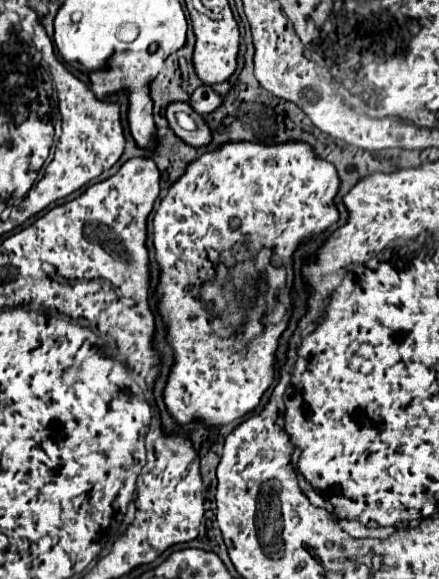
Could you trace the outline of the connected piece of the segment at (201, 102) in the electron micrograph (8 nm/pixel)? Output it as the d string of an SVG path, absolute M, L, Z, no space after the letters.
M200 86L200 88L196 88L194 92L192 92L192 96L190 96L190 106L198 112L198 114L208 114L210 110L216 110L218 108L218 102L220 102L222 98L220 98L220 94L216 94L210 86Z

